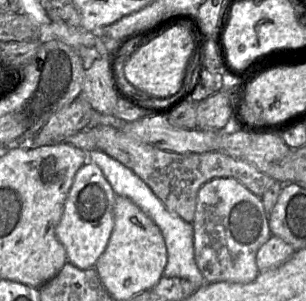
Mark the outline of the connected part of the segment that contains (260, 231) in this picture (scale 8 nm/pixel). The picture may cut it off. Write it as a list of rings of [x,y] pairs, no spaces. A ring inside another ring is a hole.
[[[214,178],[199,189],[192,222],[196,264],[206,283],[251,283],[258,274],[256,254],[271,237],[261,198],[234,178]]]

